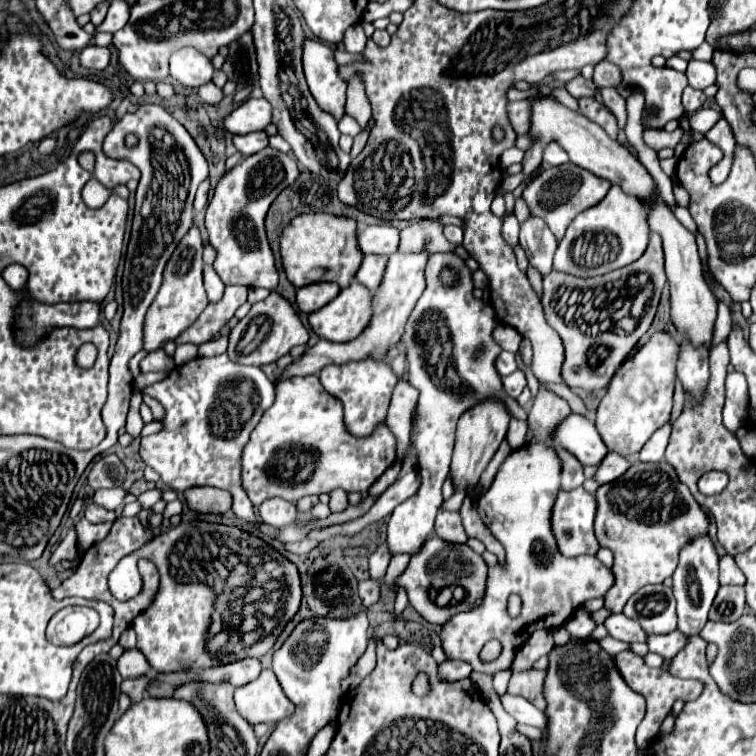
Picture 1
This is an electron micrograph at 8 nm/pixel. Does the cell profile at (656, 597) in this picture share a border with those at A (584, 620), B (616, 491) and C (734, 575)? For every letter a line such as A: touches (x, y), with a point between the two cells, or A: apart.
A: apart
B: touches (637, 591)
C: apart

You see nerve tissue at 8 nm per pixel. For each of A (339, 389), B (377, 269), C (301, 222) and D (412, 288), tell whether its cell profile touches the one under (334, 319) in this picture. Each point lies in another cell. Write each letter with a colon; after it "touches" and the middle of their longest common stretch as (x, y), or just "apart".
A: apart
B: touches (363, 285)
C: touches (348, 284)
D: touches (360, 334)

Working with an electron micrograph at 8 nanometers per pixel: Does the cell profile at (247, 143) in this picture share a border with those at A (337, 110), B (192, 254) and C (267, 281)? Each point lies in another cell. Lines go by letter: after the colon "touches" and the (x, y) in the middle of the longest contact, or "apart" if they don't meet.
A: apart
B: apart
C: touches (256, 152)

